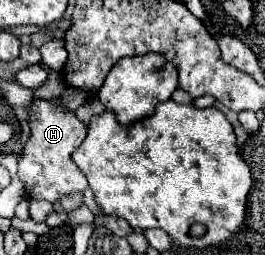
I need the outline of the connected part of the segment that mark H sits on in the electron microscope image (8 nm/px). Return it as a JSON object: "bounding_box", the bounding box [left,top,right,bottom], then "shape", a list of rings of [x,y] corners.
{"bounding_box":[19,101,89,203],"shape":[[[33,101],[29,117],[31,137],[19,159],[19,177],[25,183],[31,199],[47,199],[57,203],[63,195],[73,191],[85,191],[89,187],[85,175],[71,161],[71,153],[81,145],[87,135],[87,127],[71,111],[63,111],[53,101]]]}

